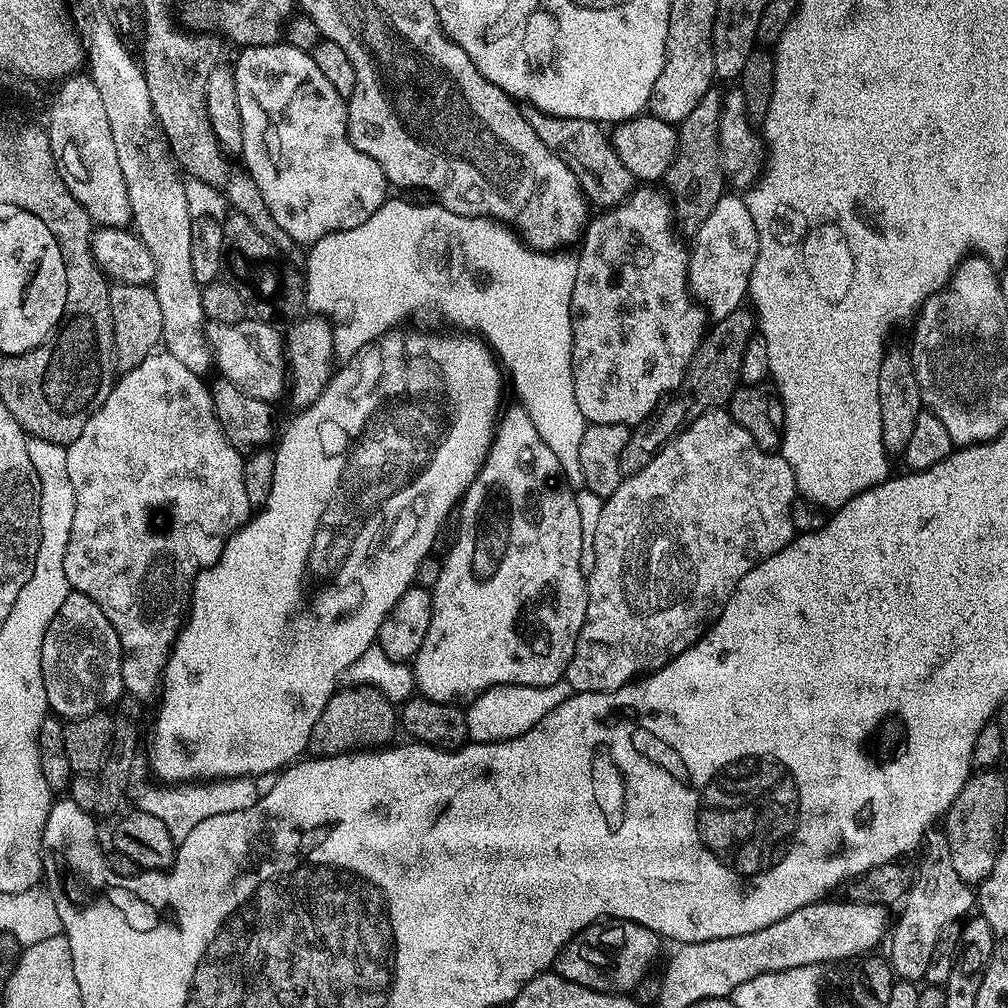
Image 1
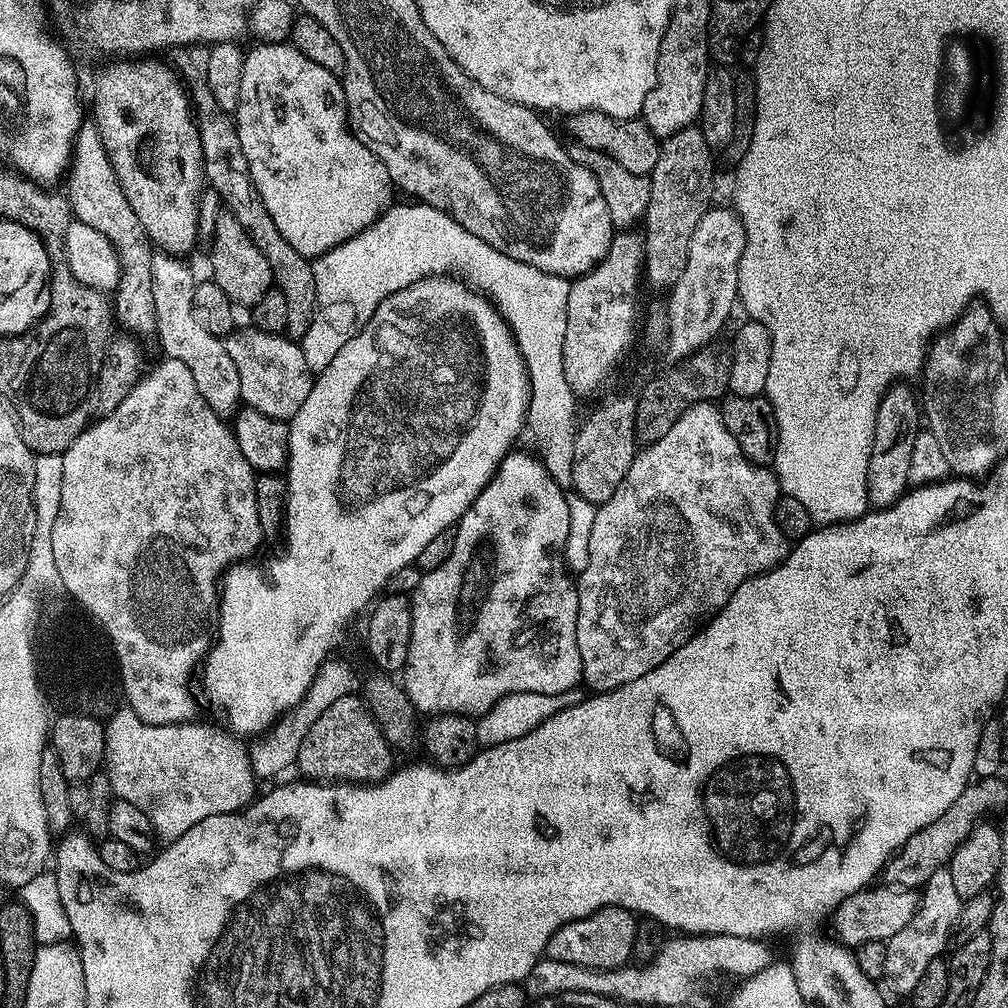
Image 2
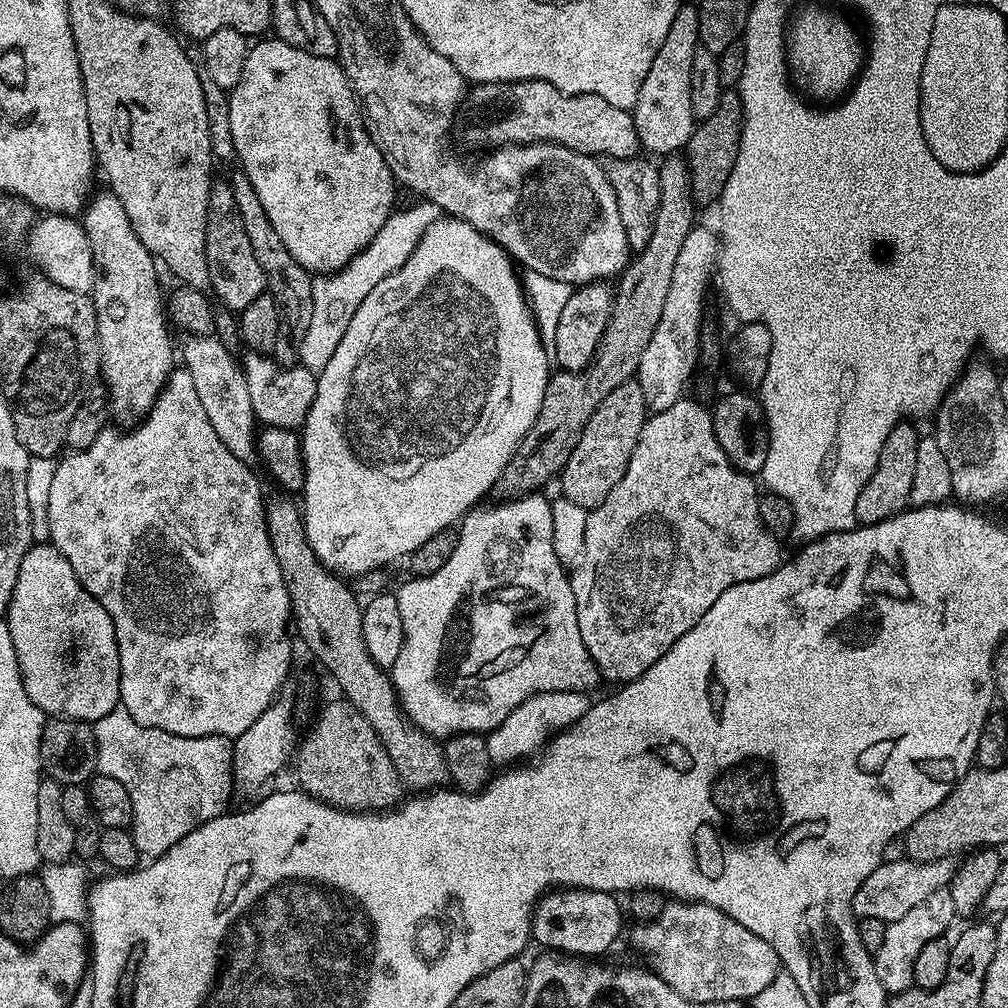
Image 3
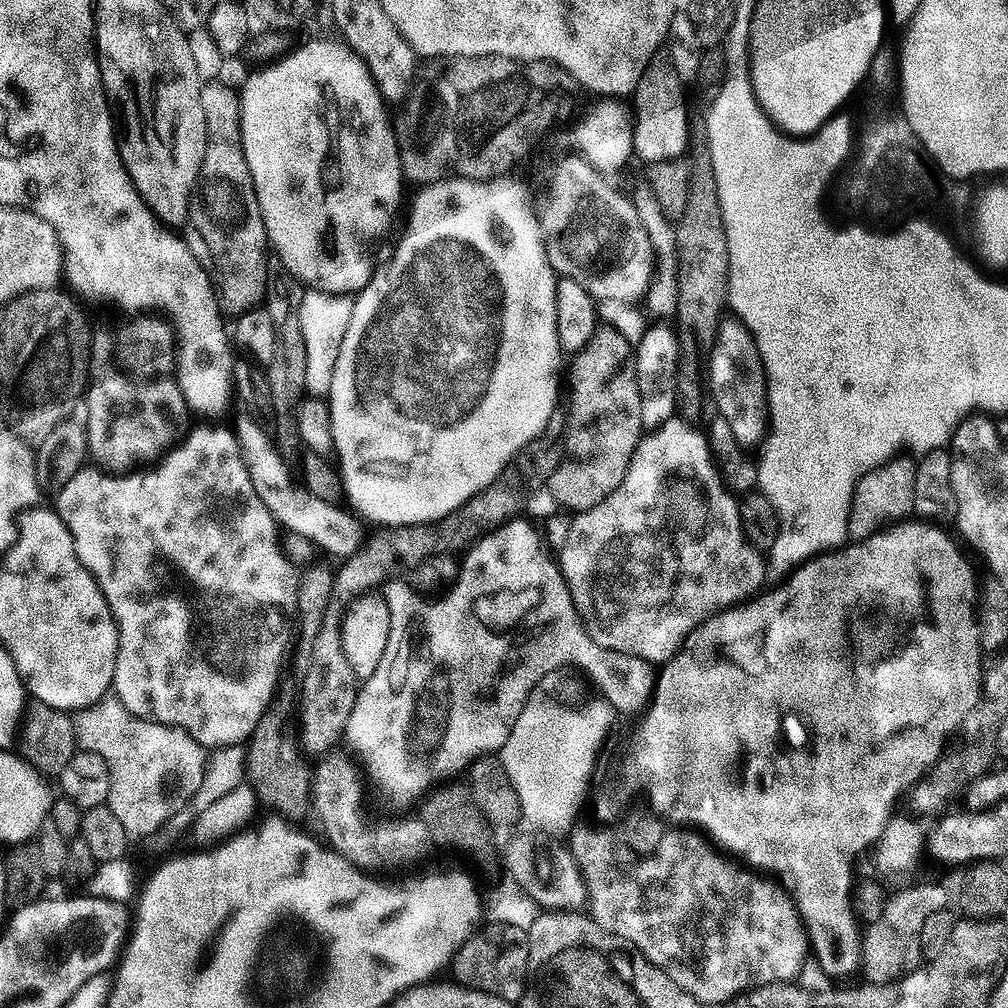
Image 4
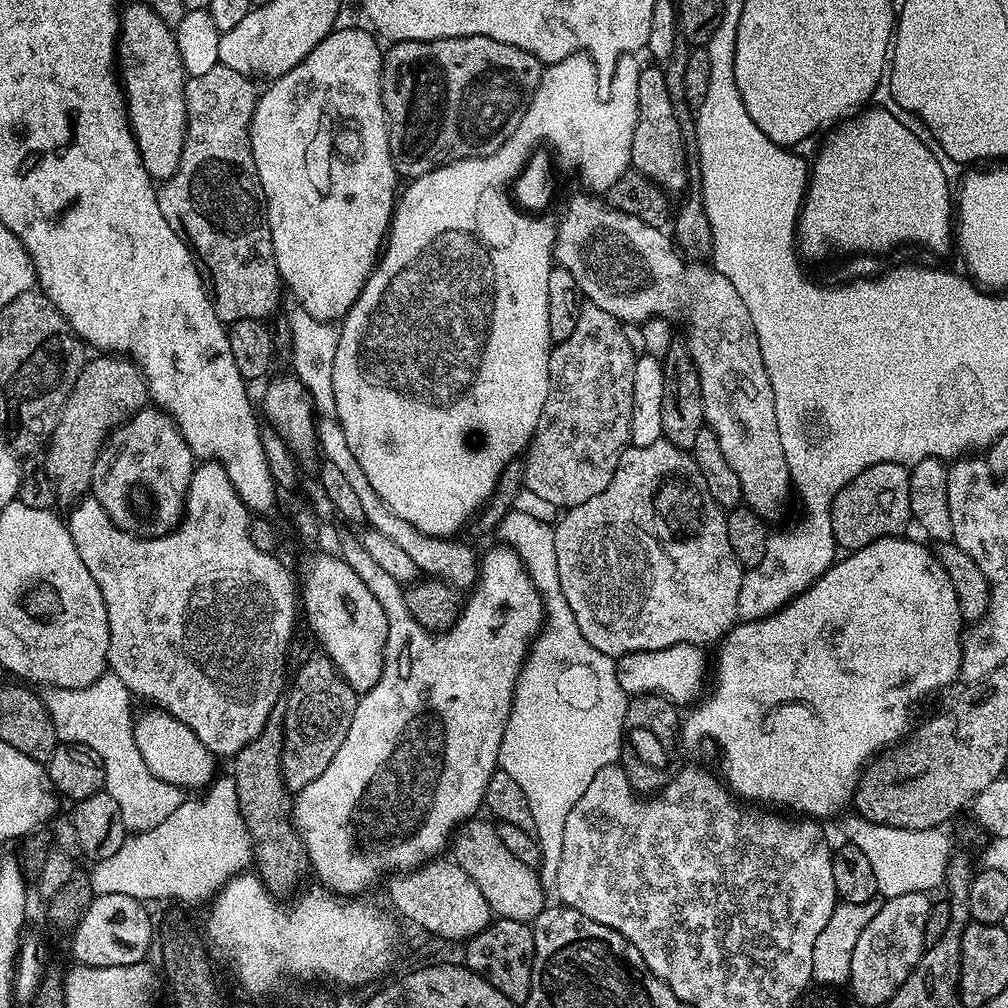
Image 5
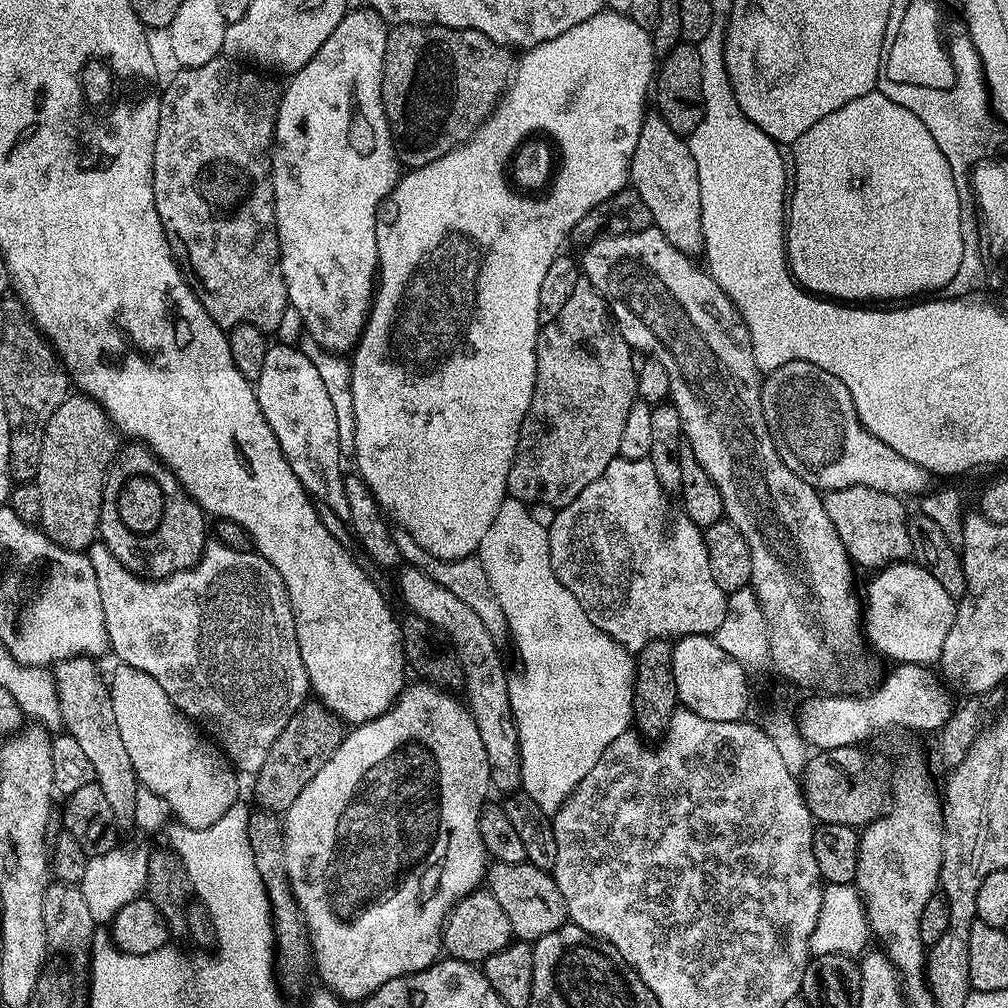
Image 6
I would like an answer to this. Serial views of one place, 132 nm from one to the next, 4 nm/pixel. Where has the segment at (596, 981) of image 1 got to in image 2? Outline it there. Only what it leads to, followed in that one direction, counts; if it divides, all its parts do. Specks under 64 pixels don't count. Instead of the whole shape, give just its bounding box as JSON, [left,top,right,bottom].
[544,908,638,972]

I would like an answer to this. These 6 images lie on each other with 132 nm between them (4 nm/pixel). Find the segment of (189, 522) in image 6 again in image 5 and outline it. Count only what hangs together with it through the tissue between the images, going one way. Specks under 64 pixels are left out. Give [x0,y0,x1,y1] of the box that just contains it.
[90,406,193,536]

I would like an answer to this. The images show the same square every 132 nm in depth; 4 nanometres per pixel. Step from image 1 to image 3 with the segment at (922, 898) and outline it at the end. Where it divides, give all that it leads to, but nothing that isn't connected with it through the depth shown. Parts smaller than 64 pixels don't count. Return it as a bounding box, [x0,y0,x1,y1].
[874,887,957,994]

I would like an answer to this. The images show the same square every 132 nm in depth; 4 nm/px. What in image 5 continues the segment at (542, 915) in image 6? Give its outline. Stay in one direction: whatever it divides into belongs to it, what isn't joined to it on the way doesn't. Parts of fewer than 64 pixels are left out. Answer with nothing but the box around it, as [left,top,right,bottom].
[450,819,546,921]

